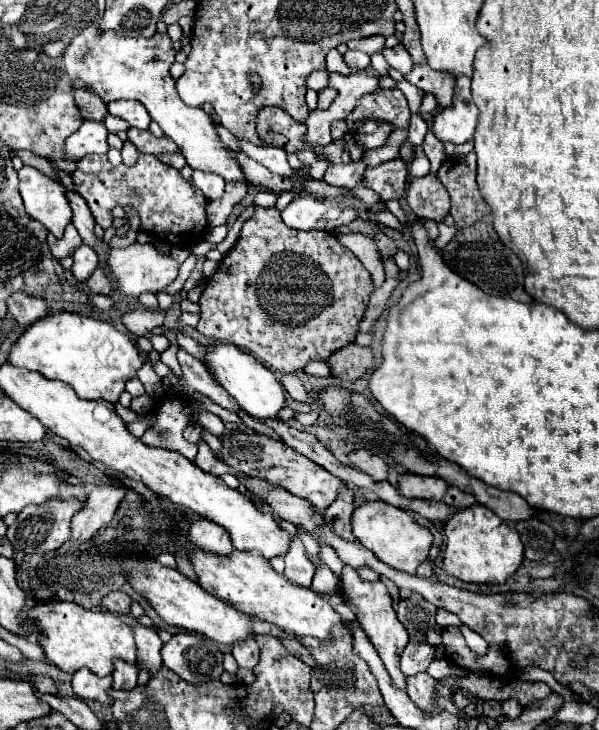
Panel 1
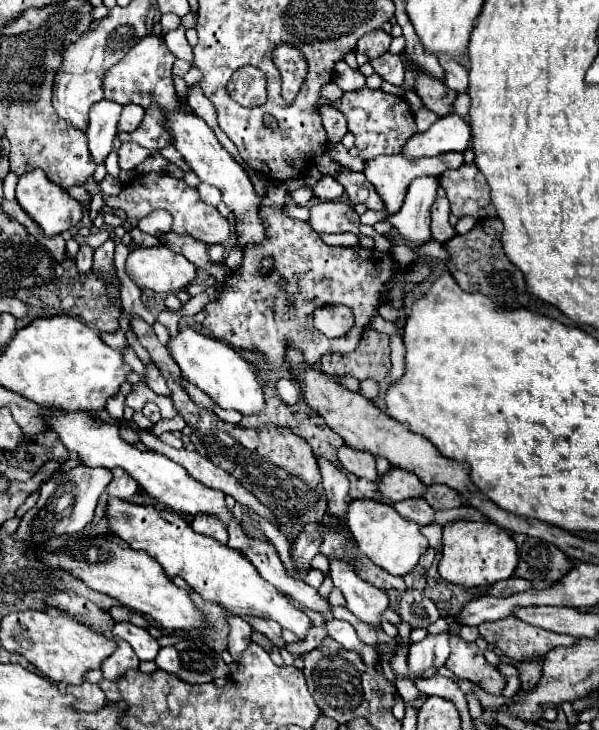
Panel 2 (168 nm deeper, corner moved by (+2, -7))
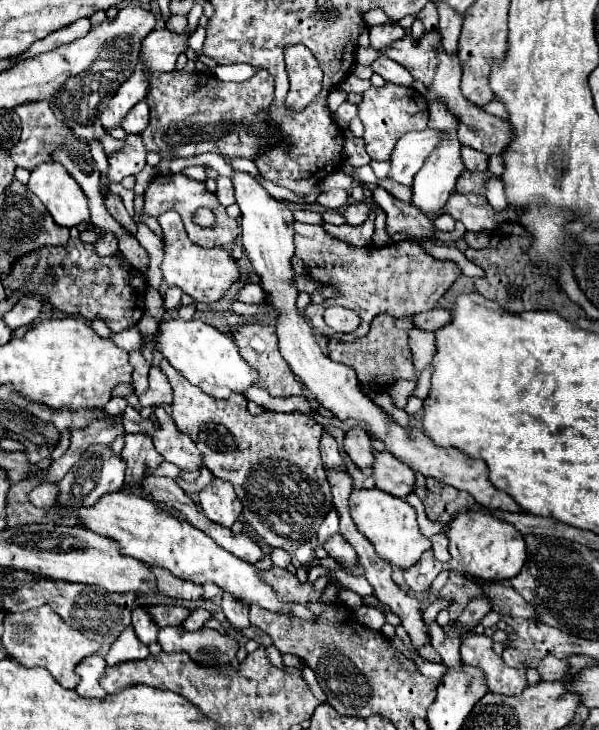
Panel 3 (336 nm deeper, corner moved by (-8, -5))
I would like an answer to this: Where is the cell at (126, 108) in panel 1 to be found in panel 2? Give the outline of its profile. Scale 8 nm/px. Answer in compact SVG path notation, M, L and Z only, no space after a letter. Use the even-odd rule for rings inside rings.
M127 104L123 108L123 114L121 114L121 120L119 120L119 132L131 132L135 130L139 124L141 124L141 118L143 118L145 110L137 104Z

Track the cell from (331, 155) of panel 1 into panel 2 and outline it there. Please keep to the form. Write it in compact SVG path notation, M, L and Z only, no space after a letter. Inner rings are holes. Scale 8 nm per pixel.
M343 168L335 178L345 188L347 198L351 200L351 204L359 204L361 202L369 210L383 210L385 208L381 198L377 198L377 192L373 190L371 182L367 182L363 172L353 172L349 168Z

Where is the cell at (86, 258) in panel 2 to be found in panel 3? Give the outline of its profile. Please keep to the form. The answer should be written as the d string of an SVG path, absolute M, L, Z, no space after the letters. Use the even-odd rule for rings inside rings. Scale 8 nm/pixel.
M105 234L93 244L93 250L97 256L115 256L117 254L117 236L115 234Z

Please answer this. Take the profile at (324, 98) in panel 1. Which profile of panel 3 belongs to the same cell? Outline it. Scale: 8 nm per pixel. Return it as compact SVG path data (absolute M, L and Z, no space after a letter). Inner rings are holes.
M385 84L383 88L371 86L367 92L363 92L363 100L357 108L365 126L363 140L371 160L389 160L397 140L411 130L425 130L429 120L429 104L423 94L415 88L403 88L397 84Z

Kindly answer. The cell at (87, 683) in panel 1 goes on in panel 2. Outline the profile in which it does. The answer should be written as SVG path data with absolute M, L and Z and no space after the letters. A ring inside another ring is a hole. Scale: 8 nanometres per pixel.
M89 670L89 674L83 680L83 684L79 684L79 686L67 686L67 692L73 694L79 700L79 702L75 702L77 710L93 712L93 710L103 708L105 694L99 688L99 680L101 678L103 678L103 674L99 670Z

